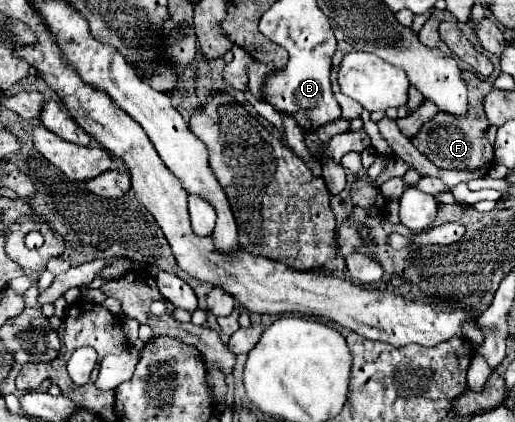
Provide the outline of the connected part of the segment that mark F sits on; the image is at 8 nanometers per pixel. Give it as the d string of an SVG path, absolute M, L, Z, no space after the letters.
M463 72L463 78L467 80L467 86L471 88L469 104L477 104L477 108L471 108L465 118L455 118L445 112L439 112L439 114L435 114L433 120L423 124L423 128L417 136L411 138L411 142L423 156L427 156L435 166L447 168L447 170L479 170L485 166L485 154L493 154L493 148L487 140L489 122L483 112L483 98L487 92L491 92L493 86L489 82L477 78L471 72Z

